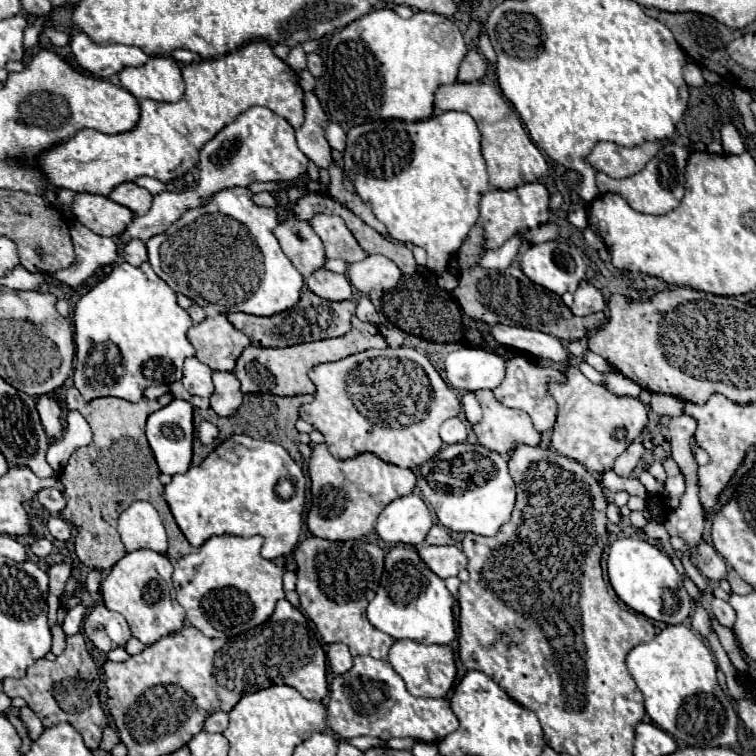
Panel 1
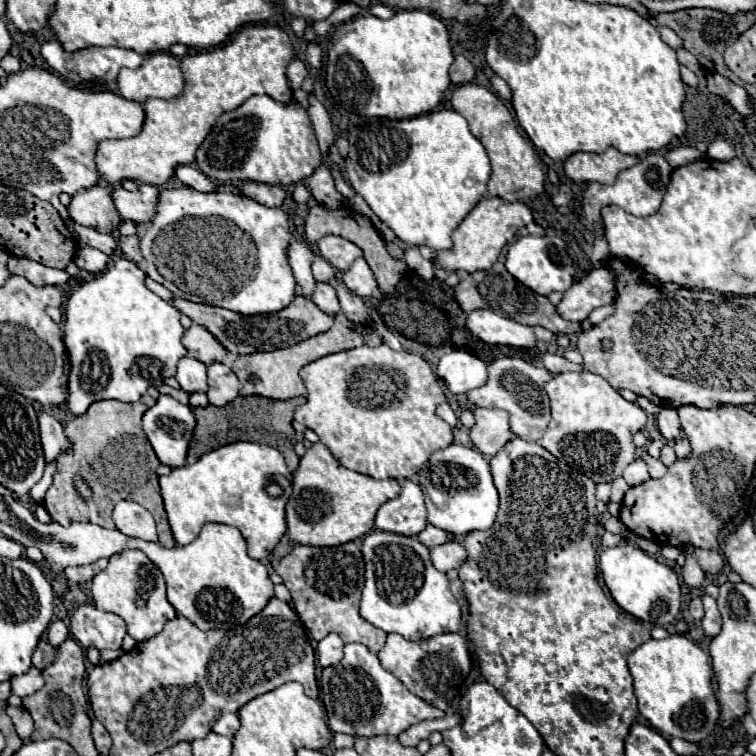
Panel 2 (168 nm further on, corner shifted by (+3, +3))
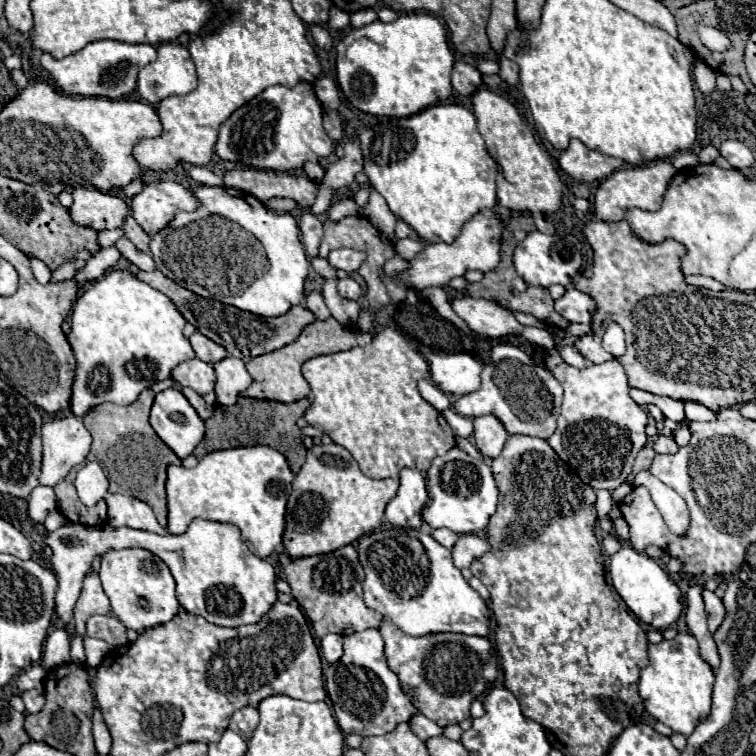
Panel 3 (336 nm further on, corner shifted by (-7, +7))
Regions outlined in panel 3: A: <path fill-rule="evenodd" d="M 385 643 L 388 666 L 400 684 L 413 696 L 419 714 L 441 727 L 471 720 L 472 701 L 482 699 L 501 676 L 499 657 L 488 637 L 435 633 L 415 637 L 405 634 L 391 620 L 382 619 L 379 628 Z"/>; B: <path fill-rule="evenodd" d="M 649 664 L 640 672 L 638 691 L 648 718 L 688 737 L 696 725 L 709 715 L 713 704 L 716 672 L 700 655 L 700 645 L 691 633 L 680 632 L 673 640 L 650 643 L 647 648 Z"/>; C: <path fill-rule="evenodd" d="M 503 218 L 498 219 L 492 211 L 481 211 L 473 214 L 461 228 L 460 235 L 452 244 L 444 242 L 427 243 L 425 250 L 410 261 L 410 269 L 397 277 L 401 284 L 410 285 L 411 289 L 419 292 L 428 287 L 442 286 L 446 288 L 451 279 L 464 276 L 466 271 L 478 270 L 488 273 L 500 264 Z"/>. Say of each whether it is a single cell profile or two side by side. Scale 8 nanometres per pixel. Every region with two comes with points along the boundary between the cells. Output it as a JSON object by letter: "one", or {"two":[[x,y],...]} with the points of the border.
{"A":"one","B":"one","C":"one"}

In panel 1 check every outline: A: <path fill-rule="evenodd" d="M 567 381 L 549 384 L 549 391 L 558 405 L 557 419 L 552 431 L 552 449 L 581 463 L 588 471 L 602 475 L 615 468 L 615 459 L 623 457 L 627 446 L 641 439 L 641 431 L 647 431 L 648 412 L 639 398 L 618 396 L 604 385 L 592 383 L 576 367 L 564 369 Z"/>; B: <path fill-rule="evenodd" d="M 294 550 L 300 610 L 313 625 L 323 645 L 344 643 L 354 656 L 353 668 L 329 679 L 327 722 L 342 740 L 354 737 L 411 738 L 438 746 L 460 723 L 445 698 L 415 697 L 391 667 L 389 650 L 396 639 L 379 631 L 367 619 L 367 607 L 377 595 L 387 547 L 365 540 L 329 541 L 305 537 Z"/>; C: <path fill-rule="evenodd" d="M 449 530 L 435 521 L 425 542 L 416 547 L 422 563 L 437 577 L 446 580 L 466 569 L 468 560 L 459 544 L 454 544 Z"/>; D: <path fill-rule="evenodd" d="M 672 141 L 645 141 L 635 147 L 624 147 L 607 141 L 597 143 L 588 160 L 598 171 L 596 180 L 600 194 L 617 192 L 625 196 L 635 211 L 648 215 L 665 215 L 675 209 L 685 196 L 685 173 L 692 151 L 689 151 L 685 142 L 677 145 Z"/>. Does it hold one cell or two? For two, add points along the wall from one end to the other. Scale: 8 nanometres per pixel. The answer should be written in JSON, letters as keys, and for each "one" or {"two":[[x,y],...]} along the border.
{"A":"one","B":{"two":[[354,656],[368,654],[374,658],[387,660]]},"C":{"two":[[424,542],[438,545],[454,544]]},"D":{"two":[[663,141],[644,166],[629,176],[615,178],[604,172],[598,172]]}}

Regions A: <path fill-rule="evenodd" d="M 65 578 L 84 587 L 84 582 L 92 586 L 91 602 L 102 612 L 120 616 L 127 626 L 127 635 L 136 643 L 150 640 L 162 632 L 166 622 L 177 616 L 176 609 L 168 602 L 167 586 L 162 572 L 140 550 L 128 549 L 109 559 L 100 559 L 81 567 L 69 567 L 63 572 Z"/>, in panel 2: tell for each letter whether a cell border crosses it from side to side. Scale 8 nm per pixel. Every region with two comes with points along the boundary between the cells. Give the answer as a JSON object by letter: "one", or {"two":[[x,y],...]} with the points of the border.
{"A":{"two":[[108,559],[105,566],[89,584]]}}

